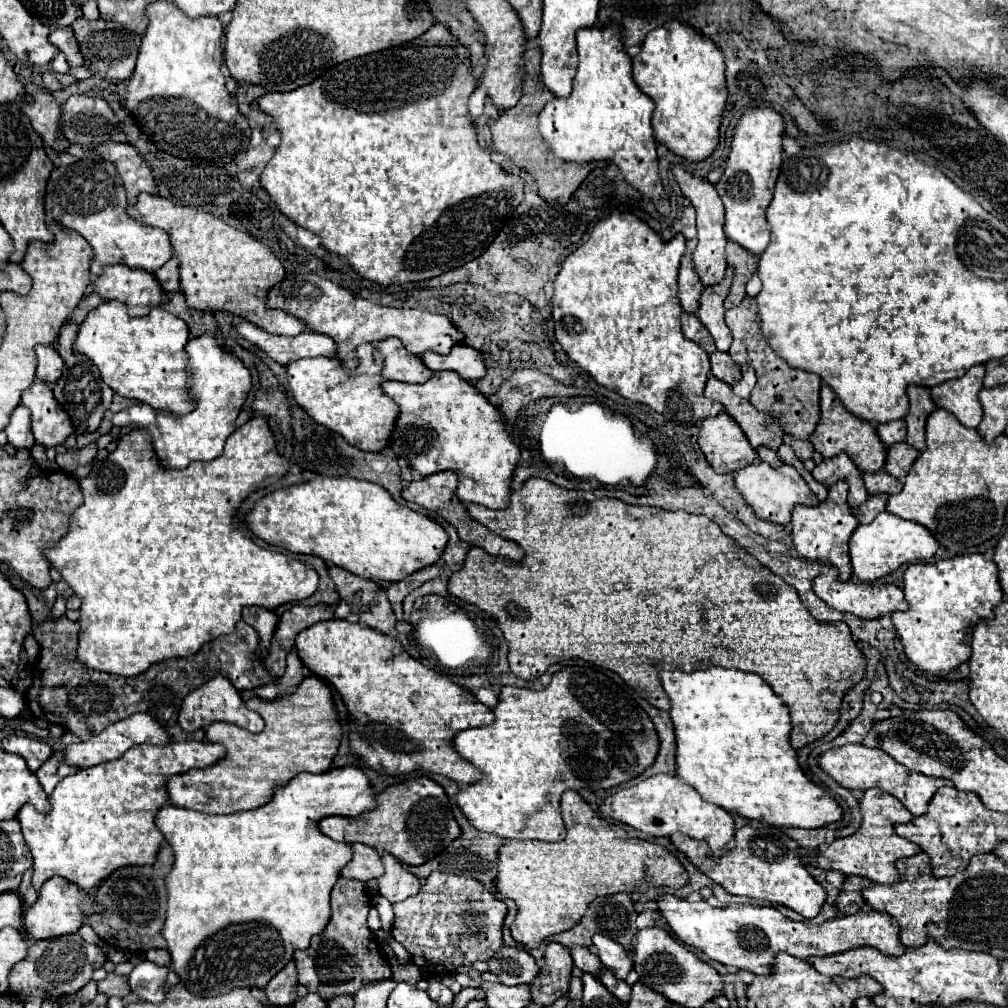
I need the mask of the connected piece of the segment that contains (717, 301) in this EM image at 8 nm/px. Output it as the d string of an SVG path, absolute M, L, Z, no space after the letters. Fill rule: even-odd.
M727 267L725 277L717 285L705 287L701 301L699 301L699 309L695 313L701 319L701 323L709 329L709 333L717 345L717 351L727 351L731 345L731 331L723 321L723 313L725 313L723 301L729 293L731 279L733 279L733 269Z

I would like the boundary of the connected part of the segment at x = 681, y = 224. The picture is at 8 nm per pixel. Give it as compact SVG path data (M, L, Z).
M687 205L687 207L683 209L681 219L675 221L675 223L663 233L663 237L669 239L669 237L673 237L675 233L685 235L685 239L687 239L687 241L691 239L691 243L695 241L695 209L693 209L691 205Z

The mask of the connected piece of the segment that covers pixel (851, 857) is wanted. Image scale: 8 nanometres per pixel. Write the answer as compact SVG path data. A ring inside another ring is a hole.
M867 789L863 793L863 797L859 799L859 809L863 815L861 827L853 835L835 839L831 845L825 845L821 851L811 853L809 855L811 865L821 867L823 871L833 869L833 871L841 871L843 875L861 875L873 883L895 883L895 881L899 881L897 869L893 863L901 857L911 857L911 855L919 853L921 849L915 843L901 839L893 831L893 825L895 823L907 823L913 819L913 815L901 805L899 799L895 799L893 795L889 795L881 789Z

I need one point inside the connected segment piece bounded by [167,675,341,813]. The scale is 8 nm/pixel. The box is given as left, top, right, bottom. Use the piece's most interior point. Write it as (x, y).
(301, 733)

